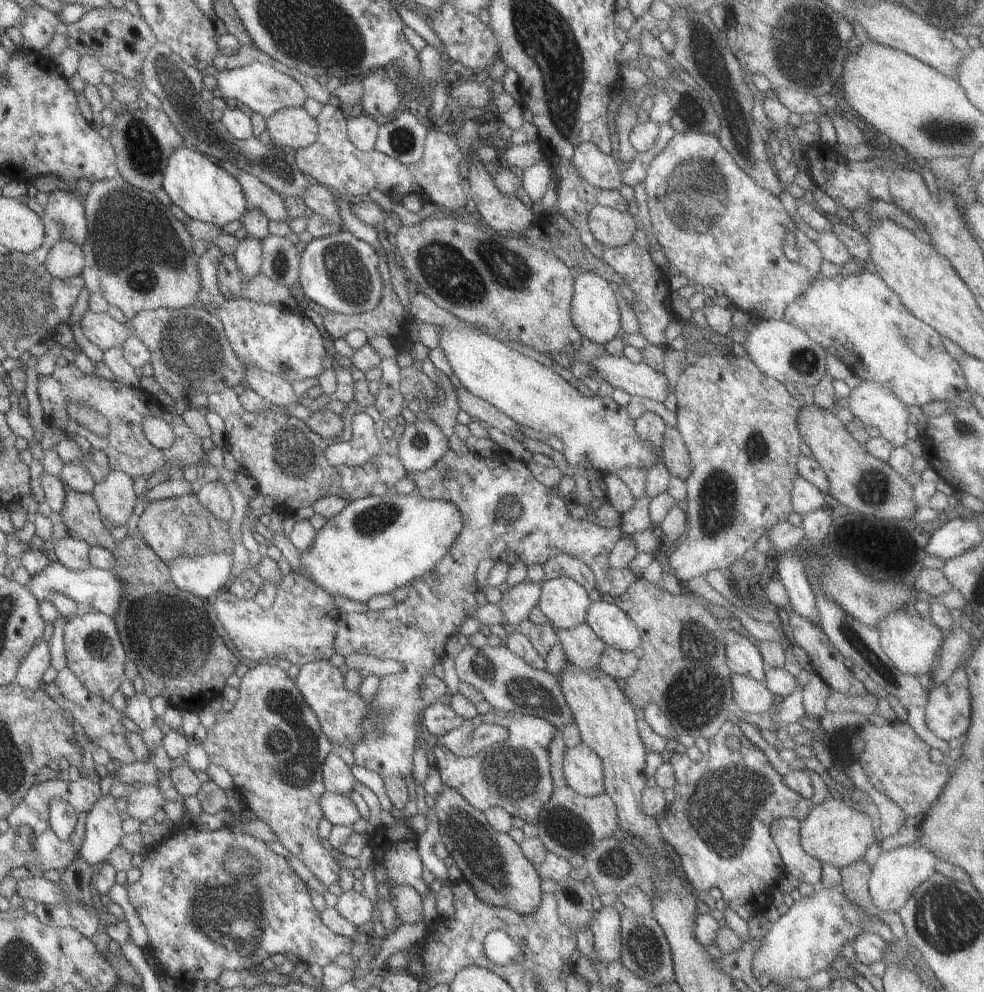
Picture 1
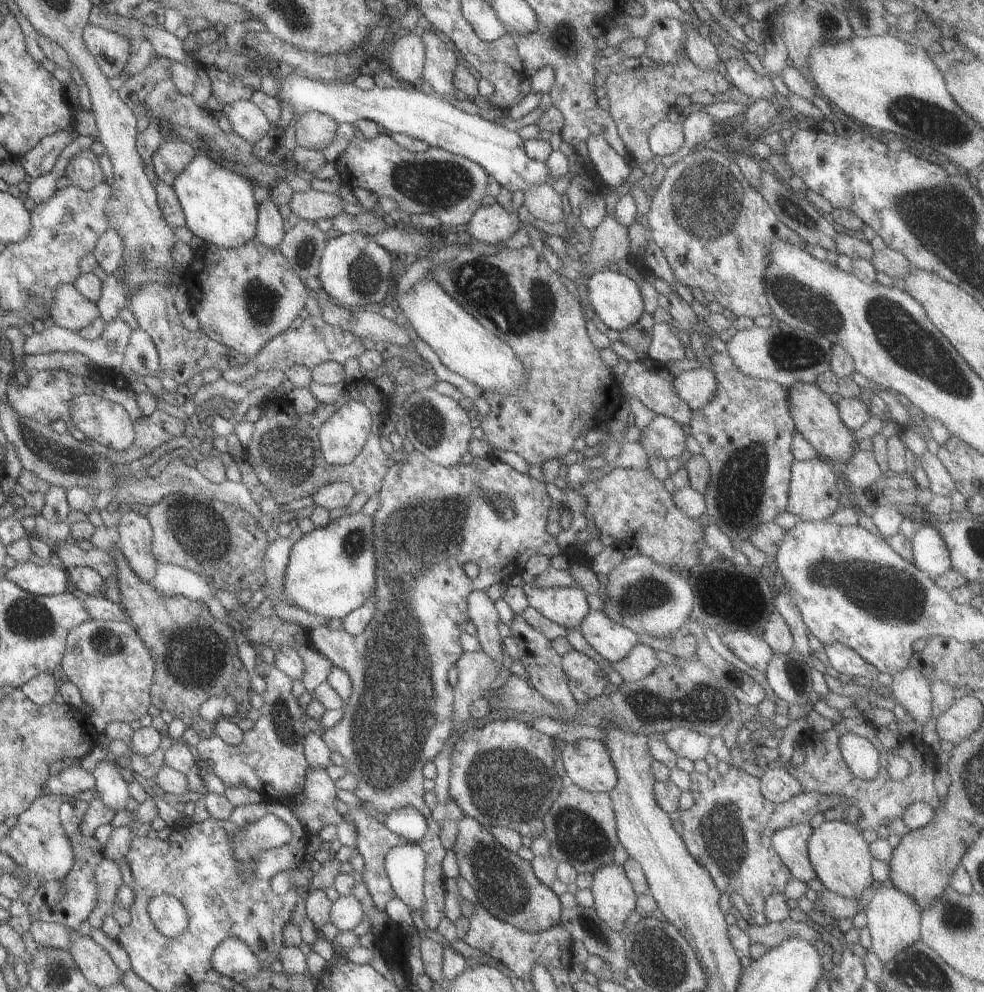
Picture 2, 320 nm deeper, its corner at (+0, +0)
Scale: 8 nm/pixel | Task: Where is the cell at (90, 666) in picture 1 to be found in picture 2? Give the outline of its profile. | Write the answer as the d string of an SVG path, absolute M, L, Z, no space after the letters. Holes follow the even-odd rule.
M90 619L73 626L65 636L65 651L61 656L59 667L61 678L71 682L79 690L81 701L93 709L89 720L98 736L102 735L107 722L130 723L147 713L150 705L149 684L153 677L153 662L151 656L147 654L147 648L143 646L133 626L128 622Z

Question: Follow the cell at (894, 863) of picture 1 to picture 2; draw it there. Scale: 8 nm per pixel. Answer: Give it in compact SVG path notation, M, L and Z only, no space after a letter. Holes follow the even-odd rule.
M891 883L878 884L873 887L873 896L869 900L865 910L866 927L869 931L869 950L884 965L891 959L895 959L898 952L904 951L910 944L920 939L918 904L908 894L893 887Z

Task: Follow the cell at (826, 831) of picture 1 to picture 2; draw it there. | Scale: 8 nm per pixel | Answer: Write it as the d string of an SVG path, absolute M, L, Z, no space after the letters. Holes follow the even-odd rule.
M823 821L807 837L806 849L816 879L824 886L825 890L842 897L857 899L865 888L875 886L870 871L872 858L868 851L868 844L851 823Z

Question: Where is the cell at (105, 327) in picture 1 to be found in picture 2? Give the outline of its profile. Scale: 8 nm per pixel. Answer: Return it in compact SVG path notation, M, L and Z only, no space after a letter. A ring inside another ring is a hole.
M62 284L55 290L49 309L49 318L54 326L77 332L84 327L92 327L97 317L97 306L83 298L72 284Z

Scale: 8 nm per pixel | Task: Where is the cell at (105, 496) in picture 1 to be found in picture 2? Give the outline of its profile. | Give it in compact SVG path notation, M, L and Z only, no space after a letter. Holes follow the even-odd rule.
M118 510L115 517L118 521L115 530L119 551L139 580L151 582L155 575L156 561L149 550L151 528L145 516L133 510Z

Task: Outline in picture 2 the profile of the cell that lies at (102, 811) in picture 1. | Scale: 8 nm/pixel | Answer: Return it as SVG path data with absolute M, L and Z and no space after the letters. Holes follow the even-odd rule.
M113 761L99 762L92 771L94 790L105 808L119 812L125 809L128 800L127 782L117 772Z

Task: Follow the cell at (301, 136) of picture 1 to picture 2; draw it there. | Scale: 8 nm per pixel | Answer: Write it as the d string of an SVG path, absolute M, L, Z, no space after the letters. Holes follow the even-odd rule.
M315 111L302 113L293 124L295 144L299 147L323 152L333 140L337 122Z

